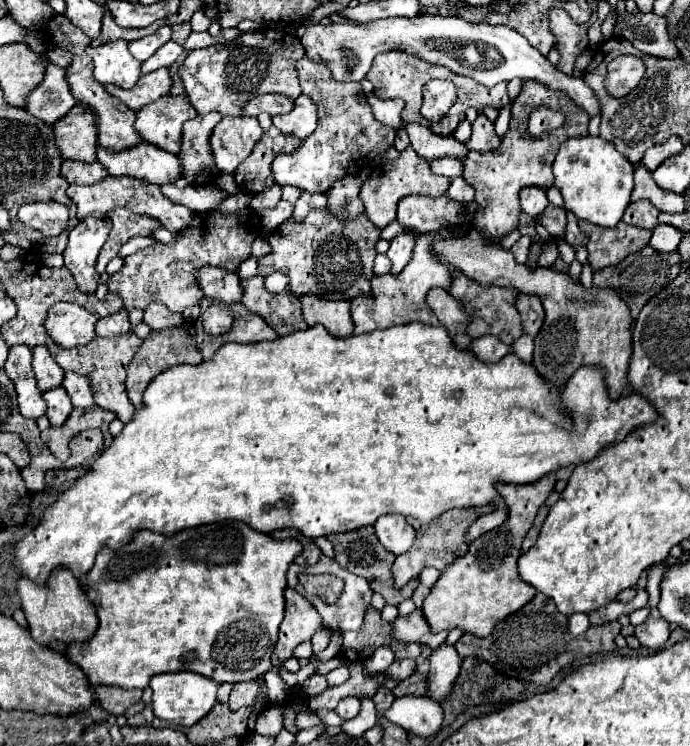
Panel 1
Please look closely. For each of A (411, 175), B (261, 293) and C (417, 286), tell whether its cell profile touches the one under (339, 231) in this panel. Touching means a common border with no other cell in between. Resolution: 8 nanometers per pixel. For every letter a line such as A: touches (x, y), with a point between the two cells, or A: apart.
A: touches (372, 223)
B: touches (294, 293)
C: touches (363, 294)

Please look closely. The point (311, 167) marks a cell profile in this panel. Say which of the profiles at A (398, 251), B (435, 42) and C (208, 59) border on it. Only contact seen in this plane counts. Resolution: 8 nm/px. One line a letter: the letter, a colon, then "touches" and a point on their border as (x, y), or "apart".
A: apart
B: touches (330, 70)
C: touches (297, 73)

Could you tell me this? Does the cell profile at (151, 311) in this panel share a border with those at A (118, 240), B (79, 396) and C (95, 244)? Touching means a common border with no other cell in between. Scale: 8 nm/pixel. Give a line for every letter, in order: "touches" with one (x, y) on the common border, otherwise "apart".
A: apart
B: apart
C: apart

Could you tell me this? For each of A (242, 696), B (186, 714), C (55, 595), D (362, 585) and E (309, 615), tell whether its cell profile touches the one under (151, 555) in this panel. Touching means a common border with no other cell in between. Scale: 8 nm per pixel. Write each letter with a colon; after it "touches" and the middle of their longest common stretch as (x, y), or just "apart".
A: touches (243, 681)
B: touches (185, 670)
C: touches (95, 630)
D: touches (287, 572)
E: touches (278, 627)

